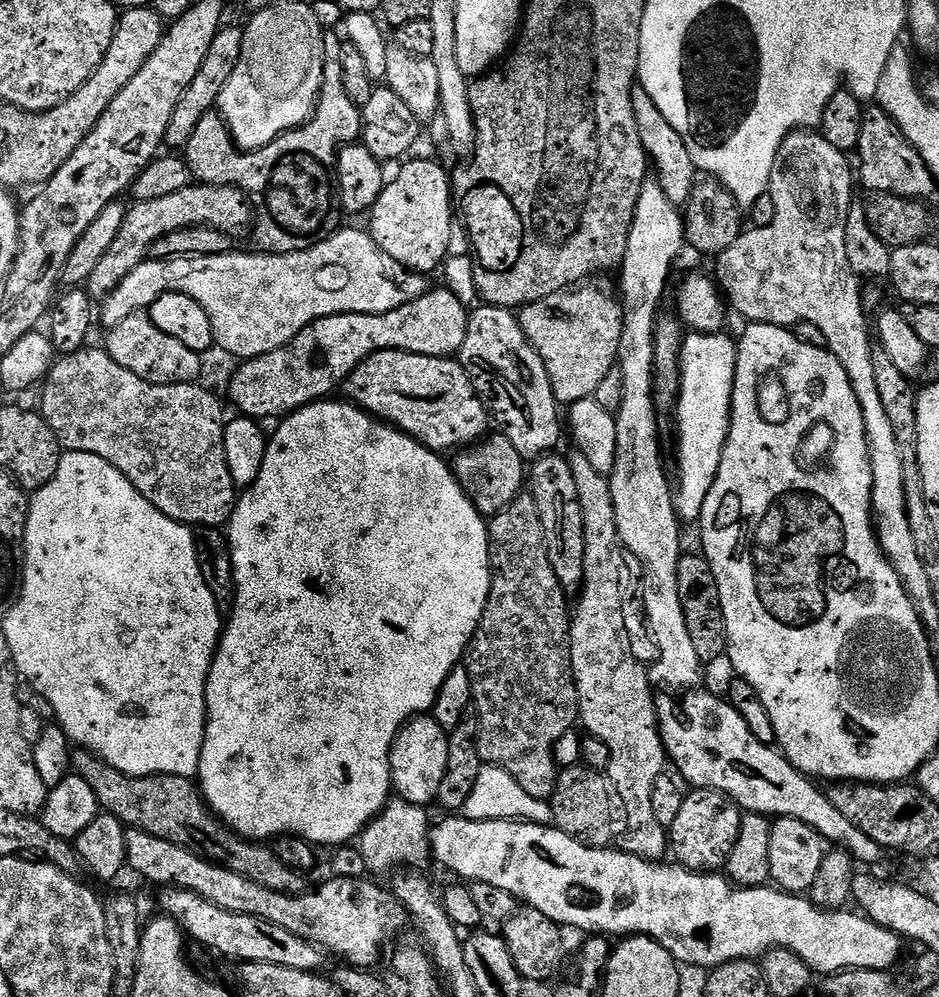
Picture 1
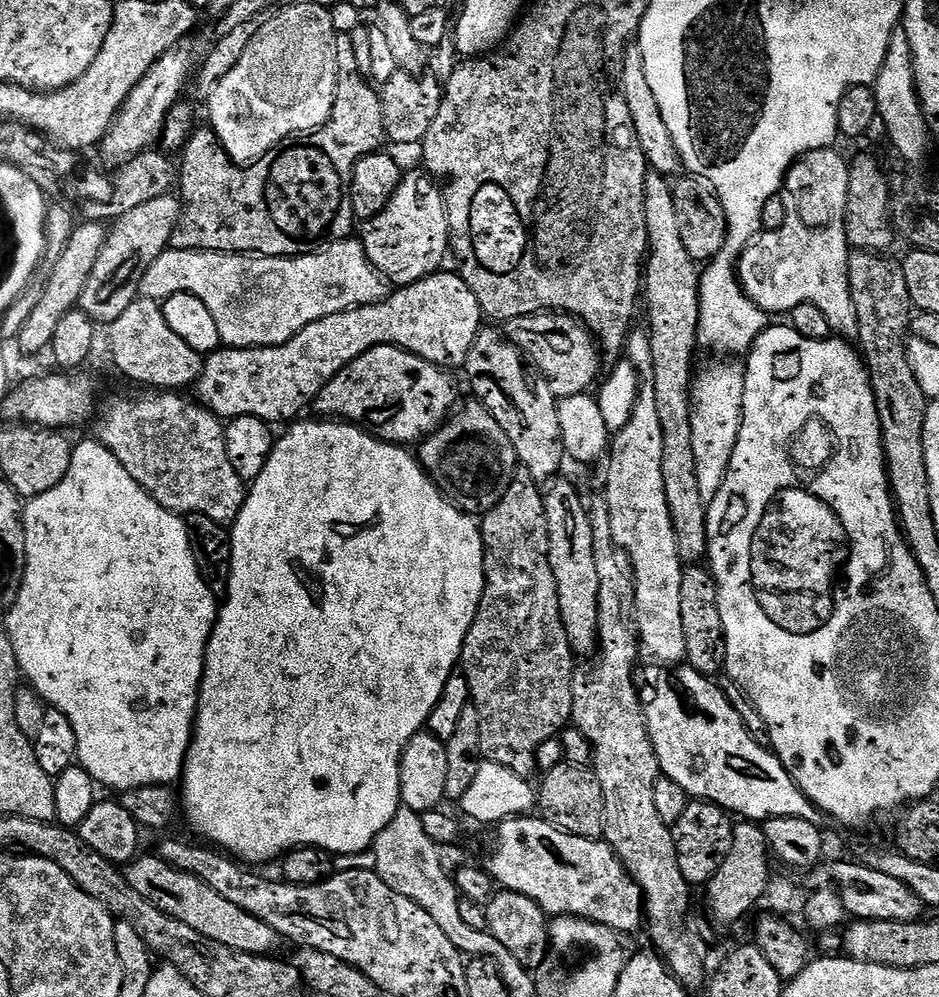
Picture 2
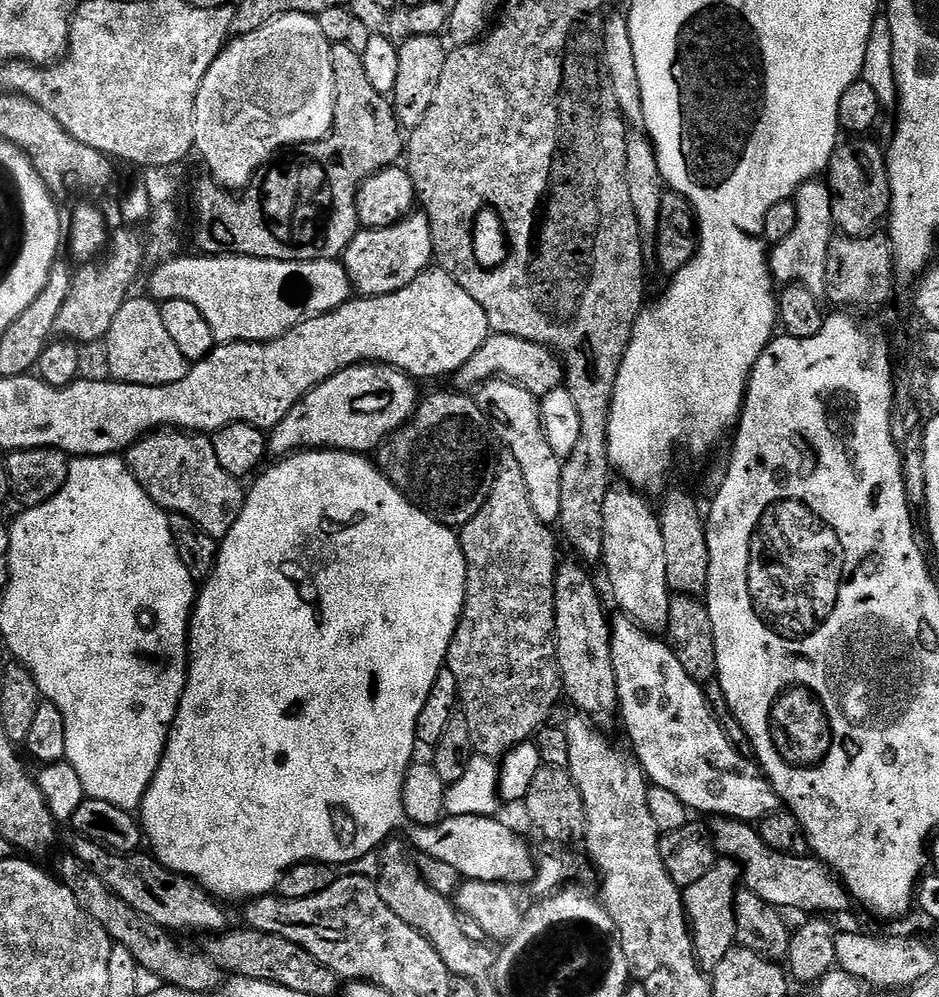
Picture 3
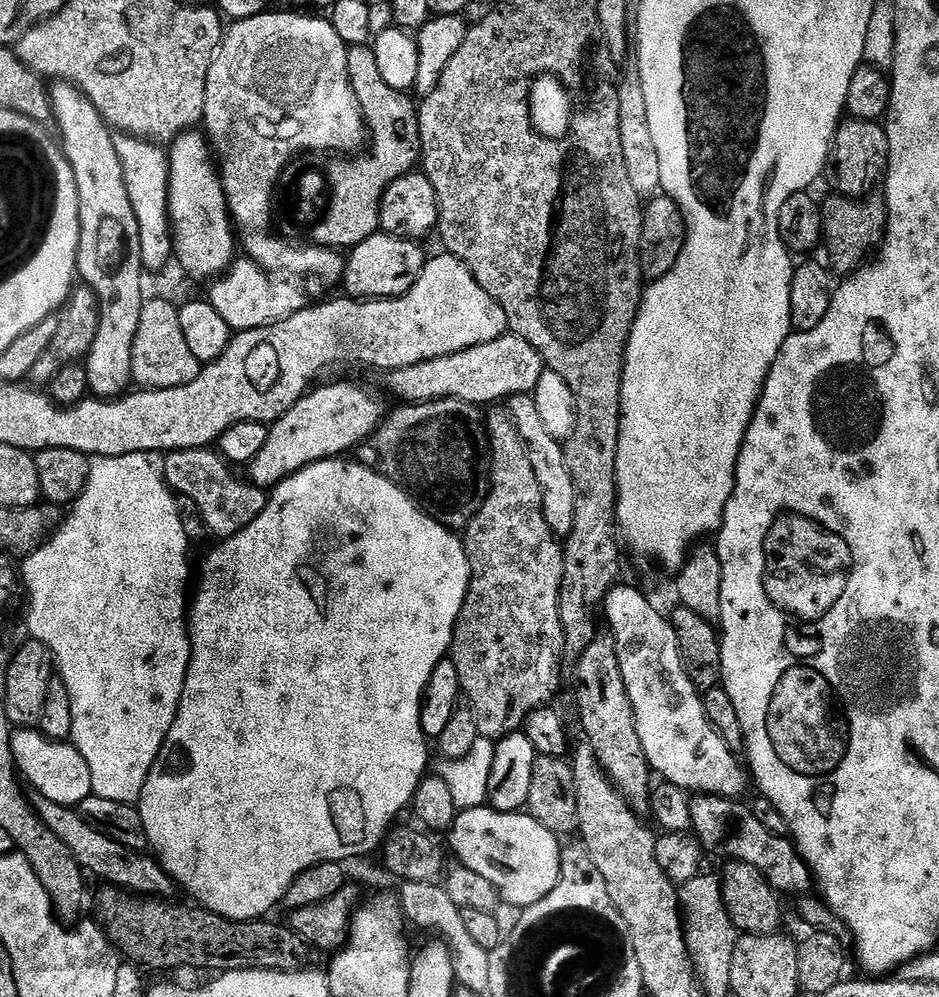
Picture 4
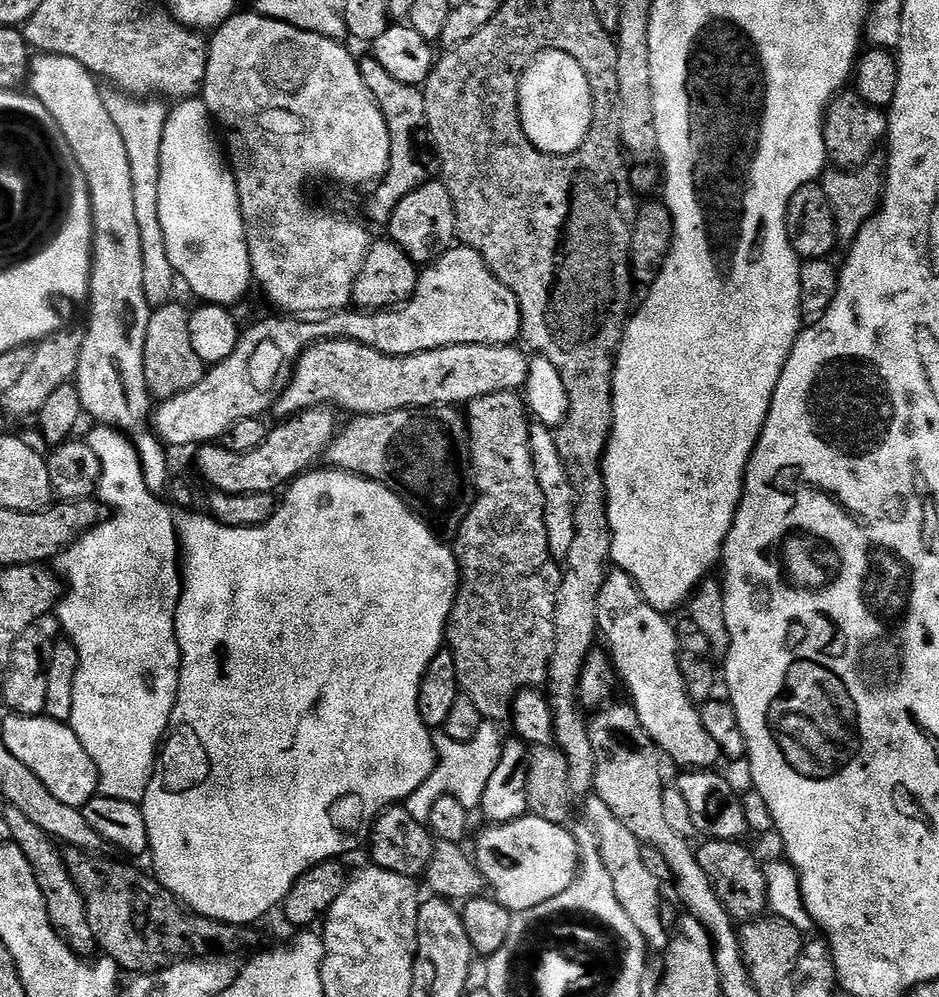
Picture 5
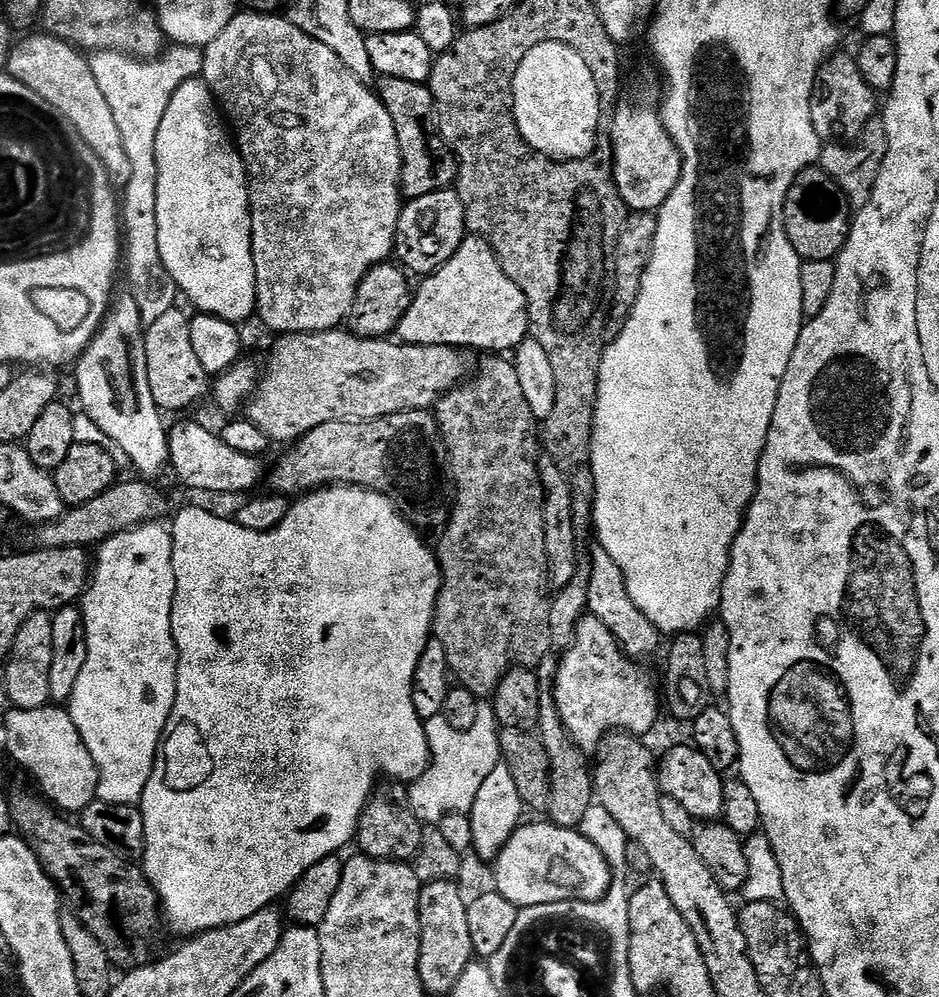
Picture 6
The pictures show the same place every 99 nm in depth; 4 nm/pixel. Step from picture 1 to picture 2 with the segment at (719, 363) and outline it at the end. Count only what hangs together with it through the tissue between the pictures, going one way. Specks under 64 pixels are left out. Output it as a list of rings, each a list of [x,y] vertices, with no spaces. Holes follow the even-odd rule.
[[[736,362],[728,363],[732,364],[712,364],[701,372],[699,369],[692,381],[694,462],[698,466],[698,490],[702,490],[706,502],[712,501],[718,490],[722,490],[744,417],[744,368]]]

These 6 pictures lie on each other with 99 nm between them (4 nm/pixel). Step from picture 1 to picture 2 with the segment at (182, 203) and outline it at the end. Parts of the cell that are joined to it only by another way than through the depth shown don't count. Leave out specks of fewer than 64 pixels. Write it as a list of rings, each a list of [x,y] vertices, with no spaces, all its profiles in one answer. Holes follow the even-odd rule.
[[[169,194],[131,205],[121,213],[119,219],[113,221],[77,303],[79,309],[91,317],[93,323],[100,326],[114,323],[137,299],[140,282],[146,270],[171,245],[181,207],[179,199]]]

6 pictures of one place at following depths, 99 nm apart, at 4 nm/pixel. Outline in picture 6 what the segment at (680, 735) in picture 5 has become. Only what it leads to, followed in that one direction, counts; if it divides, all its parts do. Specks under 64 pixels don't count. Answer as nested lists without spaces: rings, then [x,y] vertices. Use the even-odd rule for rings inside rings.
[[[599,546],[593,548],[592,557],[590,557],[592,569],[590,570],[588,612],[602,622],[606,622],[606,630],[610,630],[610,634],[614,634],[620,648],[628,656],[644,658],[640,656],[654,655],[660,648],[662,634],[654,626],[654,622],[650,622],[650,618],[646,618],[646,614],[642,614],[642,610],[638,610],[638,606],[634,606],[634,602],[626,590],[626,582],[618,562],[614,562],[614,558],[610,558],[610,554],[606,554],[604,548]]]

